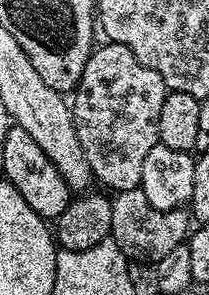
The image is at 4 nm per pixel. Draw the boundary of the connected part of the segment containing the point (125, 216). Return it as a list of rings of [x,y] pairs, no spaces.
[[[140,189],[119,191],[113,196],[110,234],[120,245],[127,260],[147,259],[150,265],[157,265],[160,257],[164,257],[170,250],[176,249],[176,245],[187,242],[191,227],[191,216],[185,210],[161,211],[153,208]]]

